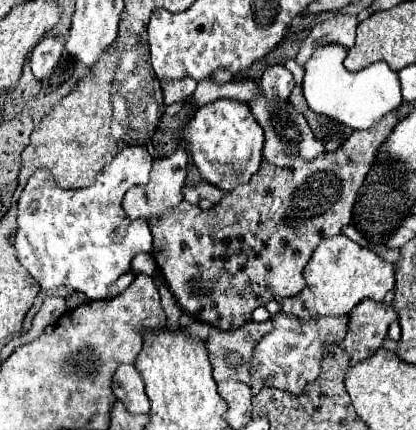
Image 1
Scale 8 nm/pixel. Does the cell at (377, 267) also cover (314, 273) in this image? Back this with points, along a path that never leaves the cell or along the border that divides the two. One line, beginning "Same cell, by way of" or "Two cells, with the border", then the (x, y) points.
Same cell, by way of (351, 266)

